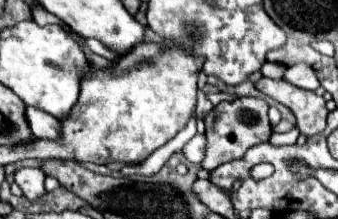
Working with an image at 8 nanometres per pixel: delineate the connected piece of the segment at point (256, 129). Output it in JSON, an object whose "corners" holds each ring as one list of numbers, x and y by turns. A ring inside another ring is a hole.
{"corners":[[238,98,234,102,220,102,220,116,228,114,228,126,220,126,218,122,206,124,206,156,202,160,204,170,214,170,216,166,238,160,246,154,254,144,266,142,270,138,270,122,268,122,268,104,258,98]]}

